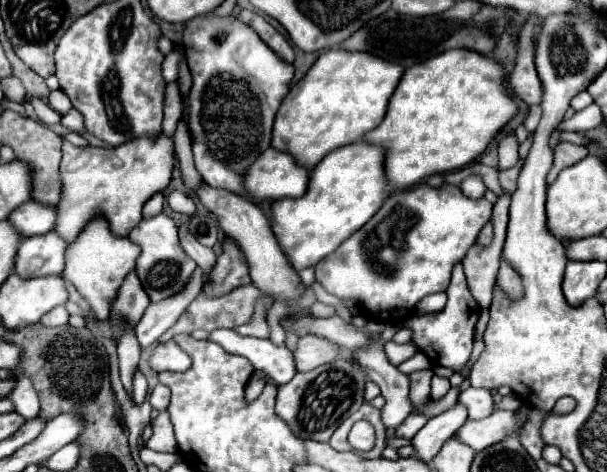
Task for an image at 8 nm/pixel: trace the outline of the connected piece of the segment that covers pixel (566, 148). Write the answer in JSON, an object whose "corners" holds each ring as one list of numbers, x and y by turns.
{"corners":[[560,142,554,148,554,166,548,174,548,184,552,184,556,180,560,170,580,162,582,158,586,158,586,154,588,154,588,150,584,146,576,146,576,144,570,144,570,142]]}

